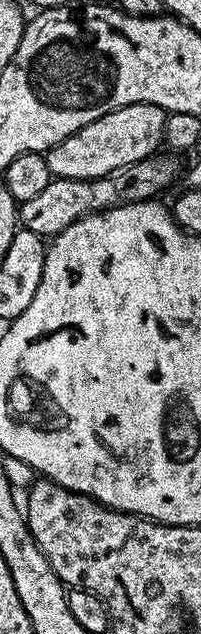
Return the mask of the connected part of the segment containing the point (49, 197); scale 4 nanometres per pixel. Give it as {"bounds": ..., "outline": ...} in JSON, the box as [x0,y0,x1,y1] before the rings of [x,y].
{"bounds":[19,154,183,238],"outline":[[[154,154],[139,162],[131,162],[131,166],[119,166],[119,170],[111,170],[99,178],[80,180],[79,178],[50,179],[49,185],[31,202],[19,205],[19,224],[21,228],[31,230],[42,238],[58,236],[67,226],[77,220],[89,216],[93,212],[106,212],[109,208],[118,208],[124,204],[134,204],[144,200],[160,197],[164,188],[178,183],[183,172],[182,157],[177,154],[161,156]]]}

